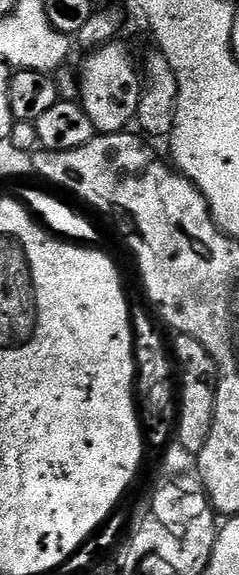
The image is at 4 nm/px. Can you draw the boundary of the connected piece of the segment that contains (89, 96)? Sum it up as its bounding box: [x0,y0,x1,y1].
[78,43,142,134]

